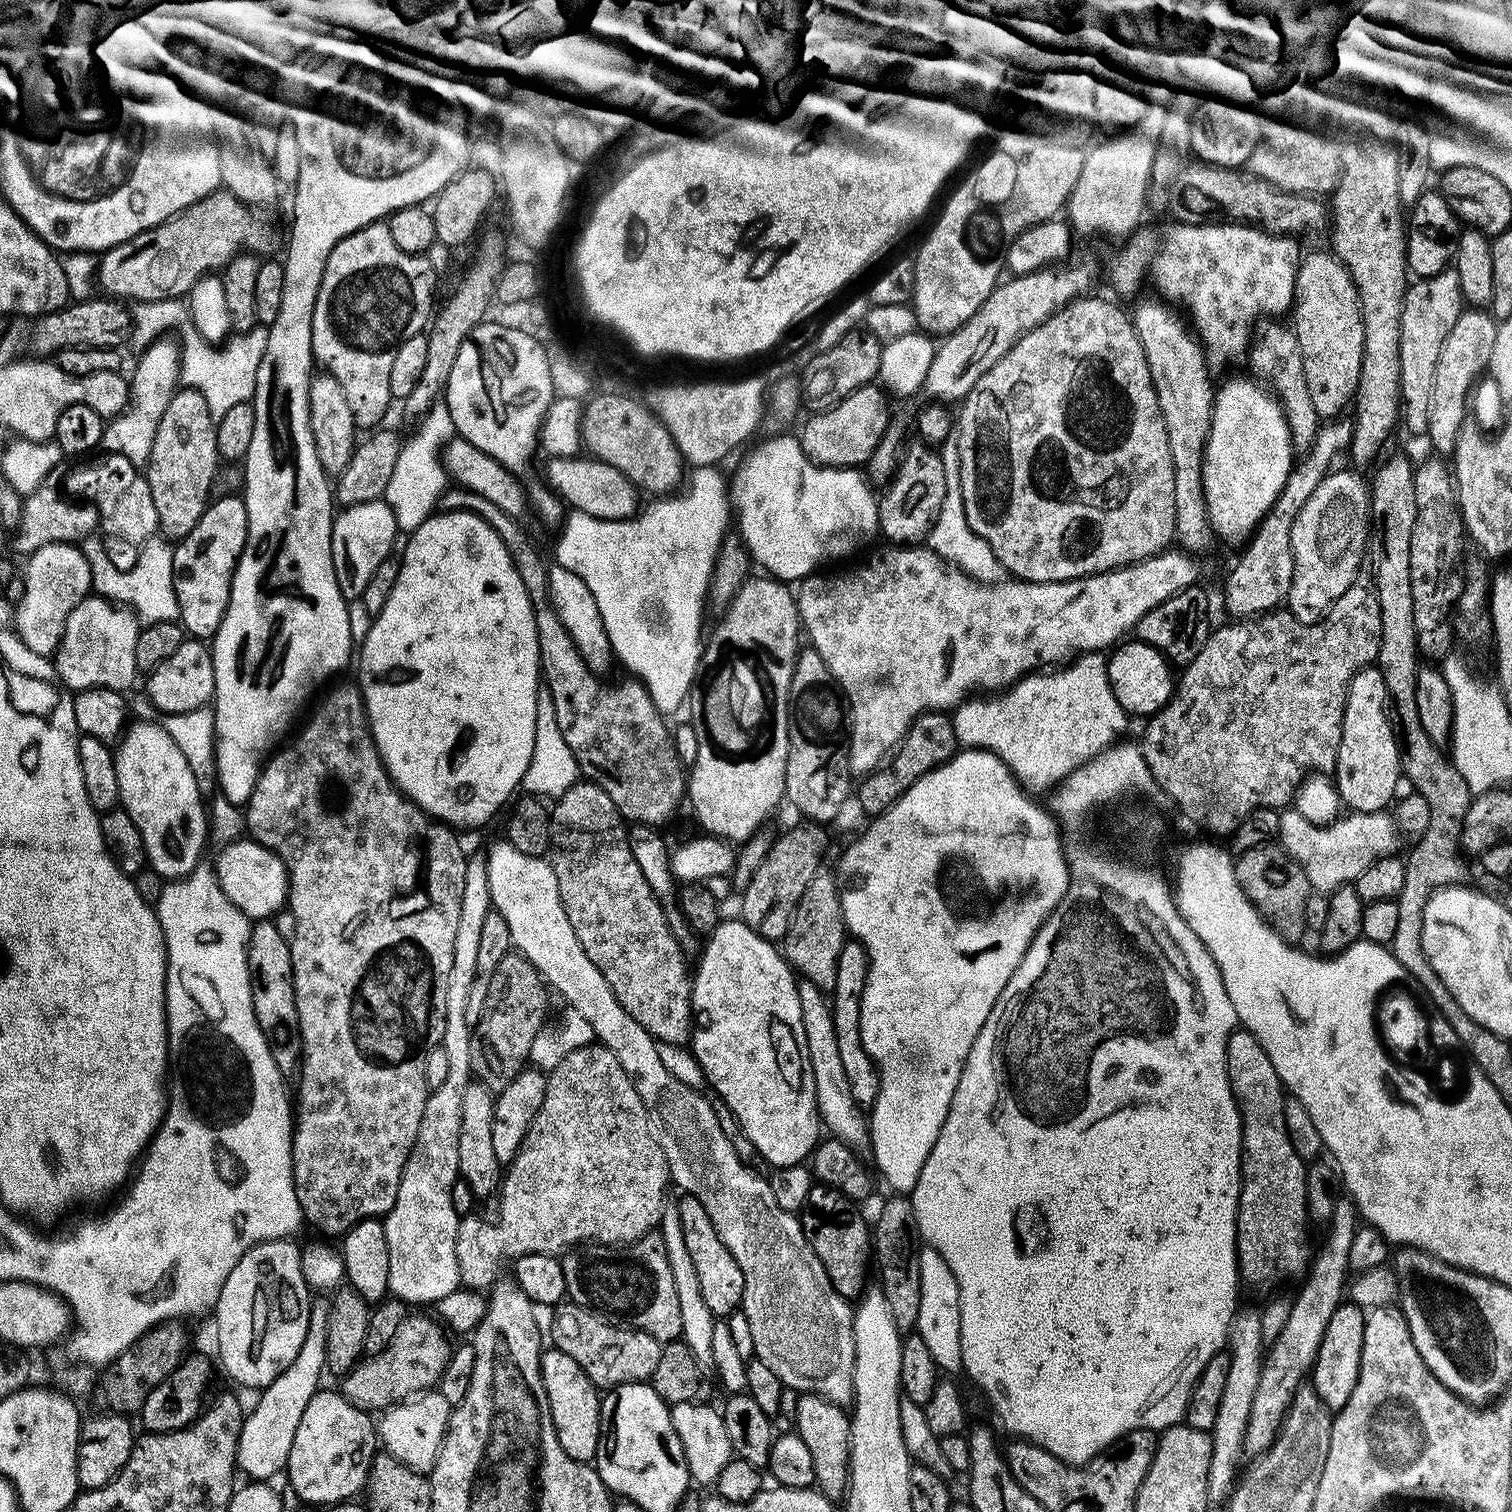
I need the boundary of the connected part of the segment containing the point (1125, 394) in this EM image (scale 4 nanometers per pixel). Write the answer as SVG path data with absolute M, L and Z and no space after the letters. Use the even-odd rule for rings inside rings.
M1093 295L1076 297L1055 306L1054 312L1037 321L1032 329L1020 334L1012 346L1000 358L990 362L981 372L974 374L960 392L958 409L960 420L966 427L958 432L966 445L966 467L960 470L960 478L967 481L972 471L976 480L967 481L962 490L967 529L987 545L1008 580L1020 580L1023 584L1049 584L1059 580L1089 580L1095 576L1114 574L1122 570L1134 570L1134 566L1163 560L1169 555L1172 540L1177 539L1174 496L1174 461L1164 434L1161 405L1158 403L1156 385L1149 369L1149 361L1136 337L1131 323L1105 300ZM1074 516L1094 516L1100 522L1092 526L1078 526Z

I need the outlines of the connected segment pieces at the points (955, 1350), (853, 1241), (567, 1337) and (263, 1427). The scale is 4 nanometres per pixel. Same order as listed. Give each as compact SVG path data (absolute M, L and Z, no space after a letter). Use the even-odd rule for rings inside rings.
M926 1244L919 1252L921 1271L921 1309L918 1317L917 1337L927 1343L932 1354L941 1363L946 1374L952 1375L964 1368L964 1351L961 1346L961 1308L958 1302L958 1284L946 1260L935 1247Z
M840 1196L838 1202L840 1202L840 1228L816 1212L805 1211L802 1223L810 1246L814 1246L814 1250L826 1270L826 1278L830 1278L830 1282L836 1287L836 1291L841 1297L855 1300L854 1298L858 1297L864 1288L866 1260L870 1250L872 1251L872 1232L870 1224L868 1228L863 1214L859 1210L861 1207L855 1201L849 1199L848 1196Z
M565 1298L559 1304L551 1305L549 1316L546 1316L546 1340L549 1345L552 1344L559 1355L570 1358L582 1370L585 1381L593 1384L597 1393L607 1394L612 1389L623 1384L634 1384L644 1382L649 1379L654 1370L654 1360L658 1347L657 1337L652 1333L635 1328L632 1324L619 1324L613 1320L608 1320L604 1316L599 1316L594 1310L586 1306L577 1304L571 1298Z
M316 1306L309 1307L308 1310L308 1321L306 1322L306 1330L304 1331L304 1337L302 1338L302 1342L298 1346L298 1350L294 1354L294 1358L290 1358L290 1362L286 1366L286 1370L282 1370L282 1374L278 1374L278 1378L274 1378L274 1382L272 1384L269 1384L266 1391L263 1393L264 1401L260 1404L260 1409L257 1410L256 1413L253 1414L252 1417L247 1417L244 1431L240 1433L240 1450L243 1456L243 1459L245 1461L248 1460L250 1463L253 1464L254 1469L256 1470L268 1470L264 1468L272 1468L281 1463L283 1461L284 1455L288 1452L288 1447L290 1446L290 1438L294 1434L294 1426L298 1422L298 1414L302 1414L302 1406L306 1406L306 1398L310 1398L310 1394L312 1391L315 1390L315 1388L318 1388L319 1382L318 1382L318 1376L321 1369L324 1368L324 1355L326 1354L326 1330L328 1329L328 1312L322 1310L322 1312L319 1312L318 1309L316 1309Z

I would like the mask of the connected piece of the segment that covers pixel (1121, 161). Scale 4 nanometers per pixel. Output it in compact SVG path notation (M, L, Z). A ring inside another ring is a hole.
M1150 114L1134 130L1113 140L1099 141L1085 151L1087 154L1080 162L1077 177L1064 204L1067 221L1079 237L1100 234L1119 239L1132 232L1144 218L1161 124L1160 114Z

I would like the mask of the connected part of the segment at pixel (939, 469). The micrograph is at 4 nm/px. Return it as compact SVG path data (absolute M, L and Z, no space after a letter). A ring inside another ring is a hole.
M909 441L904 447L894 484L879 499L879 533L890 539L887 540L890 542L911 541L920 531L927 534L932 528L944 493L945 476L939 453L928 452L917 442Z

